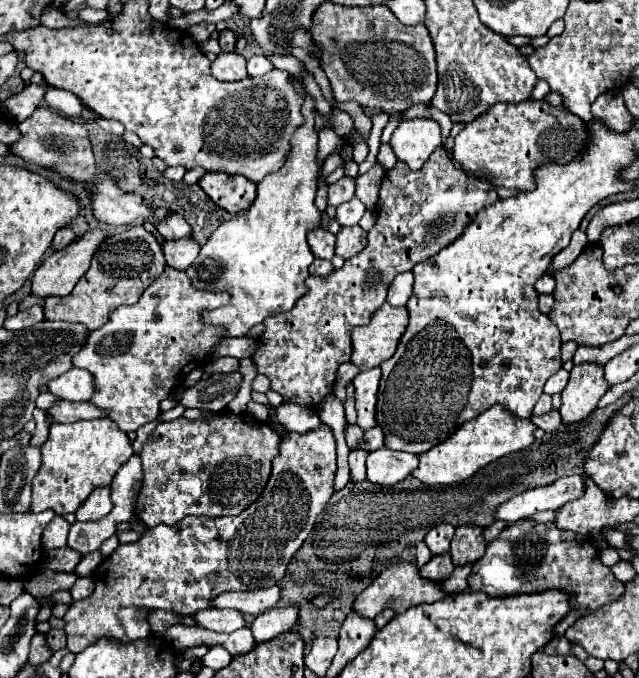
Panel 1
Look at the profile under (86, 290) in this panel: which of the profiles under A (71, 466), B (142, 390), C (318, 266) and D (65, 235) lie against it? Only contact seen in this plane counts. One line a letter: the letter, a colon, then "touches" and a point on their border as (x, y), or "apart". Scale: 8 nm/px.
A: apart
B: touches (129, 304)
C: apart
D: apart

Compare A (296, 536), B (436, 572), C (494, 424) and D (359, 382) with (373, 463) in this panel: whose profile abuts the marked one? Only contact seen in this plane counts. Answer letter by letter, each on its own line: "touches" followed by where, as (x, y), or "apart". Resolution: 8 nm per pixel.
A: apart
B: apart
C: touches (417, 466)
D: apart

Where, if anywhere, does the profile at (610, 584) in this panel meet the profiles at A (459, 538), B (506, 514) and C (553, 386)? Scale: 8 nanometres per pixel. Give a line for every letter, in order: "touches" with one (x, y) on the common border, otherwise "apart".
A: touches (482, 555)
B: touches (519, 519)
C: apart

